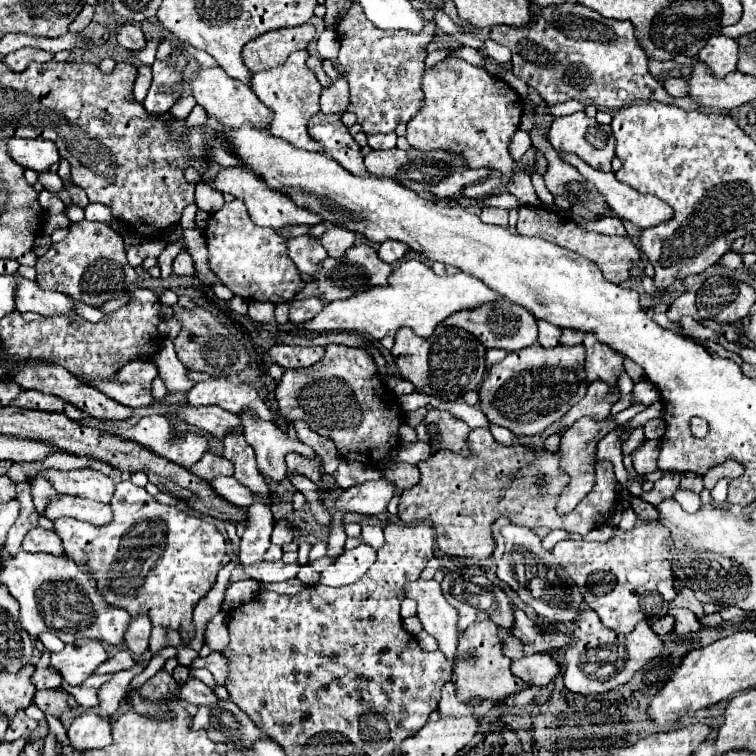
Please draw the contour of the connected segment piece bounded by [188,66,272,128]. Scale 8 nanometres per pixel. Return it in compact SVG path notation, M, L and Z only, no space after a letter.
M200 66L192 78L188 78L188 86L192 90L192 96L204 110L220 120L226 126L240 126L242 122L252 122L258 128L268 128L268 122L272 120L272 112L256 98L256 94L250 90L250 86L240 84L240 80L232 80L220 66L206 68Z

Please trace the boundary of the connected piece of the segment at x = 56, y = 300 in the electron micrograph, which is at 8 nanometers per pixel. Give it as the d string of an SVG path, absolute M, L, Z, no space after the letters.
M18 276L16 288L16 310L18 312L36 312L40 316L66 316L78 320L78 310L74 300L62 292L40 290L36 282Z

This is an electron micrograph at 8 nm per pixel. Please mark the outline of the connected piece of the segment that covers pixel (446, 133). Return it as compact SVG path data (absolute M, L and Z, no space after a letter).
M448 56L432 70L424 72L422 92L422 106L406 124L406 138L412 148L444 148L462 154L470 168L488 166L504 172L506 176L514 172L516 164L508 154L508 144L520 126L522 98L504 80L468 64L462 58Z

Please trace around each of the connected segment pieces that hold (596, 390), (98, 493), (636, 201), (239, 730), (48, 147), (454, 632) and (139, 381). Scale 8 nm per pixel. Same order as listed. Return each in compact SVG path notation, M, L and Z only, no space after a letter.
M600 380L592 382L592 384L588 386L586 396L584 396L578 404L574 404L574 406L568 410L566 416L562 416L558 434L562 434L562 432L564 432L566 428L570 428L578 418L584 418L584 416L588 416L588 418L592 418L592 420L606 420L606 416L610 414L612 404L614 404L616 400L618 400L618 388L616 388L614 394L610 394L610 388L608 388L604 382L600 382Z
M78 468L78 470L40 470L32 478L46 478L56 492L68 492L72 496L82 496L82 498L92 498L98 502L110 502L114 494L114 482L104 476L98 470L92 468Z
M558 152L558 156L566 162L566 164L574 164L574 168L578 172L582 172L582 176L592 182L596 186L596 190L606 198L606 202L610 204L610 208L624 220L630 220L634 222L638 228L648 228L648 226L654 226L654 224L660 224L668 218L672 218L672 208L668 204L664 204L660 198L656 196L650 196L650 194L638 194L634 192L634 188L630 188L628 184L622 184L616 180L614 172L602 172L602 170L596 170L592 166L588 166L584 160L580 160L576 154L568 154L568 152Z
M232 700L200 706L192 720L192 728L206 728L214 742L244 742L244 746L262 736L260 728Z
M8 138L8 152L24 168L42 172L60 160L58 148L44 138Z
M414 580L406 584L406 596L416 600L418 618L422 618L424 630L438 640L440 650L452 662L460 634L458 616L442 596L440 584L436 580Z
M134 360L126 364L122 370L118 370L112 380L80 380L82 384L96 386L100 392L104 392L108 398L130 406L150 406L154 402L150 394L150 384L156 378L158 370L154 362L150 360Z

